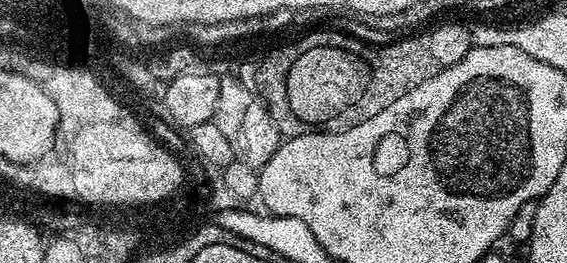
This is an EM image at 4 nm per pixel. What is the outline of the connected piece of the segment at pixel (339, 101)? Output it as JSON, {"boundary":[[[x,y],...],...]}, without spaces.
{"boundary":[[[311,48],[299,56],[287,74],[287,100],[292,112],[305,124],[326,124],[357,102],[366,86],[367,65],[355,54],[340,48]]]}

